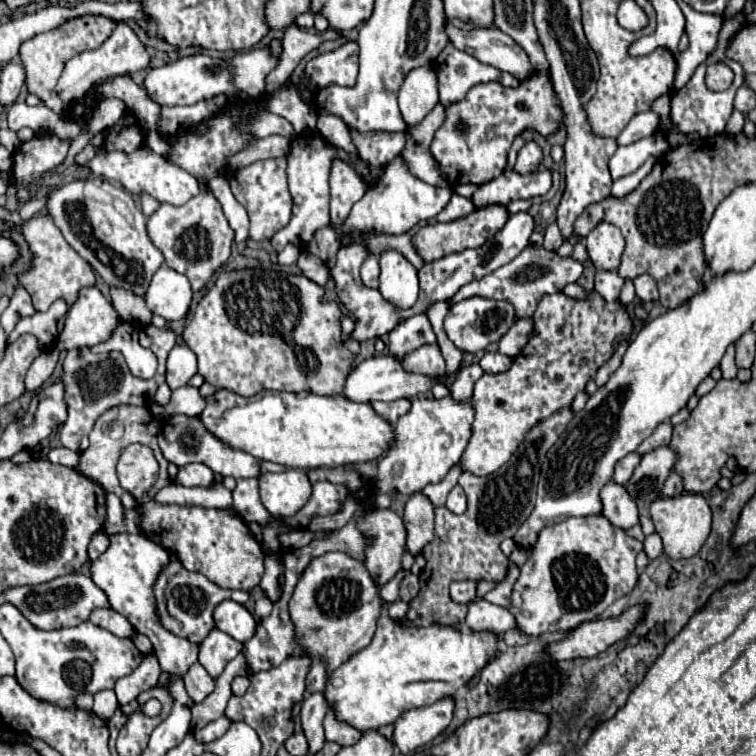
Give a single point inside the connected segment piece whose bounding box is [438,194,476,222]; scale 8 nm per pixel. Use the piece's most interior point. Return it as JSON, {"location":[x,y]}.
{"location":[457,207]}

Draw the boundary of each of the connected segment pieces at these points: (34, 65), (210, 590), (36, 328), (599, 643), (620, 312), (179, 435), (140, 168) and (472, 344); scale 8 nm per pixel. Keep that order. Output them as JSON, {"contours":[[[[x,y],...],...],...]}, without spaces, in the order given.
{"contours":[[[[82,16],[82,18],[68,20],[64,26],[56,28],[56,30],[42,32],[42,34],[36,34],[30,40],[26,40],[20,46],[20,60],[22,60],[22,64],[26,66],[26,72],[28,72],[28,78],[26,78],[28,92],[36,94],[44,102],[44,106],[54,110],[56,114],[62,114],[66,110],[66,106],[56,92],[56,82],[62,74],[62,68],[64,68],[66,60],[84,52],[84,50],[100,48],[110,38],[116,24],[118,22],[114,22],[110,18],[104,18],[104,16]]],[[[180,570],[166,588],[166,606],[168,612],[182,624],[180,636],[188,638],[190,642],[202,642],[208,632],[214,628],[214,620],[212,620],[212,610],[218,602],[222,600],[234,600],[238,604],[246,604],[250,598],[250,592],[246,590],[224,590],[218,584],[214,584],[212,580],[208,580],[204,574],[200,572],[188,572],[188,570]]],[[[60,298],[46,312],[36,312],[32,316],[22,318],[18,322],[18,326],[12,330],[12,334],[8,336],[8,344],[14,342],[20,334],[32,332],[38,338],[42,350],[54,346],[56,336],[58,336],[58,330],[56,330],[58,328],[58,320],[60,320],[60,316],[66,314],[66,310],[68,310],[68,304]]],[[[634,606],[618,618],[584,622],[574,630],[572,636],[560,642],[552,642],[548,646],[548,652],[556,660],[572,660],[578,656],[592,658],[604,652],[610,644],[626,638],[634,630],[634,626],[642,620],[642,614],[644,614],[644,608]]],[[[594,290],[588,292],[584,302],[556,292],[540,300],[534,312],[534,330],[536,334],[514,358],[508,372],[484,374],[474,386],[474,434],[460,460],[464,472],[488,476],[504,466],[524,434],[536,422],[570,406],[576,394],[586,388],[586,382],[594,378],[598,368],[612,356],[618,342],[632,336],[632,320],[618,302],[604,302]]],[[[176,414],[176,416],[170,416],[166,422],[172,426],[172,428],[168,428],[170,434],[172,434],[172,438],[176,438],[176,440],[168,440],[168,434],[160,432],[158,444],[160,444],[160,450],[162,450],[162,454],[164,454],[164,458],[168,462],[174,462],[176,466],[186,466],[186,464],[192,464],[192,462],[202,462],[208,468],[212,468],[216,474],[220,474],[220,476],[234,476],[236,480],[238,478],[258,476],[258,472],[260,472],[258,458],[250,456],[244,450],[236,450],[236,448],[224,444],[222,440],[218,440],[204,426],[204,422],[198,416],[182,416],[182,414]]],[[[142,146],[140,150],[136,150],[136,154],[104,152],[104,154],[96,156],[96,158],[92,158],[86,164],[86,168],[92,174],[104,176],[106,180],[118,180],[128,192],[134,192],[134,194],[148,192],[154,198],[158,198],[160,202],[168,202],[168,204],[174,204],[174,206],[186,204],[192,196],[198,194],[198,180],[192,174],[188,174],[180,166],[174,166],[166,158],[154,154],[148,146]]],[[[472,296],[450,308],[448,316],[444,318],[444,330],[460,350],[478,352],[478,350],[494,350],[500,338],[510,330],[514,322],[516,322],[516,310],[508,300]]]]}

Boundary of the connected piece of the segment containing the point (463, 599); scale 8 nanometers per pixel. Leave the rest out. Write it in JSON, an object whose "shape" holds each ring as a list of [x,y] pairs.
{"shape":[[[464,580],[464,582],[452,582],[450,586],[450,598],[454,602],[460,602],[460,604],[468,604],[476,598],[476,582],[474,580]]]}

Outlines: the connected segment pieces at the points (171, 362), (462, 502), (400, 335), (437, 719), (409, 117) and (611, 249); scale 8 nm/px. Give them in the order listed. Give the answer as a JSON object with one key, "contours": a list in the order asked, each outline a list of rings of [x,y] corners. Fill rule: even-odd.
{"contours":[[[[174,346],[166,360],[166,384],[170,390],[182,388],[194,376],[196,370],[196,356],[188,346]]],[[[454,486],[452,492],[448,494],[448,502],[446,508],[452,510],[454,514],[464,514],[466,512],[466,494],[460,486]]],[[[416,314],[390,332],[388,350],[392,356],[404,358],[408,350],[416,350],[416,346],[424,346],[428,342],[436,342],[432,324],[426,314]]],[[[444,698],[430,706],[404,712],[394,724],[392,744],[402,752],[414,752],[416,748],[430,744],[438,734],[442,734],[452,722],[454,700]]],[[[432,66],[410,70],[398,92],[398,104],[408,126],[420,122],[420,118],[424,118],[438,104],[436,70]]],[[[600,222],[586,236],[586,248],[596,270],[618,270],[624,252],[624,236],[616,226]]]]}

